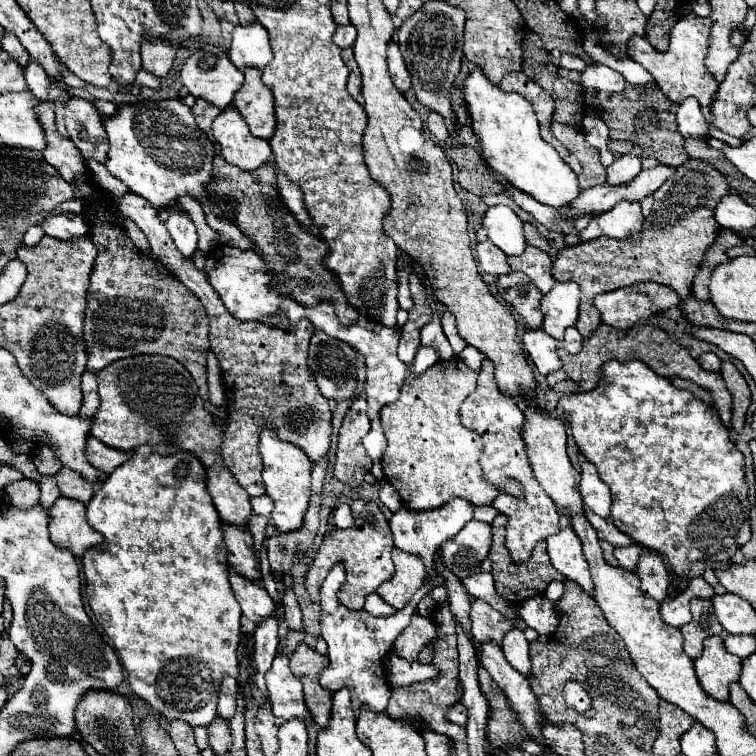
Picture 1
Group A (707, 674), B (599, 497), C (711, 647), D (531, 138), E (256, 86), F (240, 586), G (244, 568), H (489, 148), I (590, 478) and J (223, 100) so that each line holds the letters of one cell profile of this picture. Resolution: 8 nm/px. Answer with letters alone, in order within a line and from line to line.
A C
B I
D H
E
F
G
J

